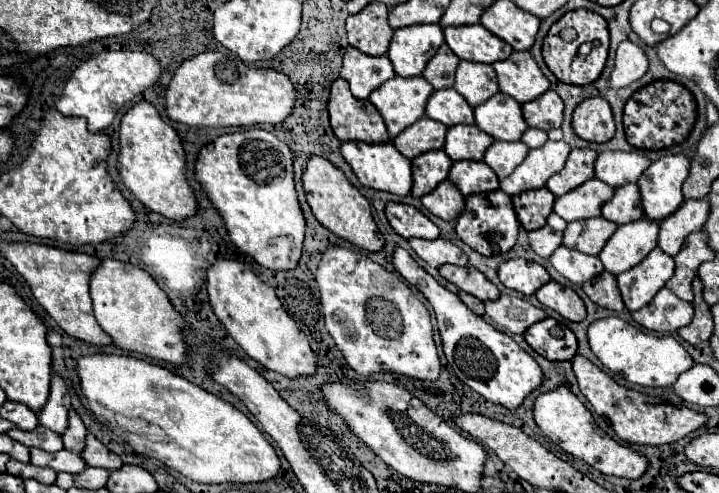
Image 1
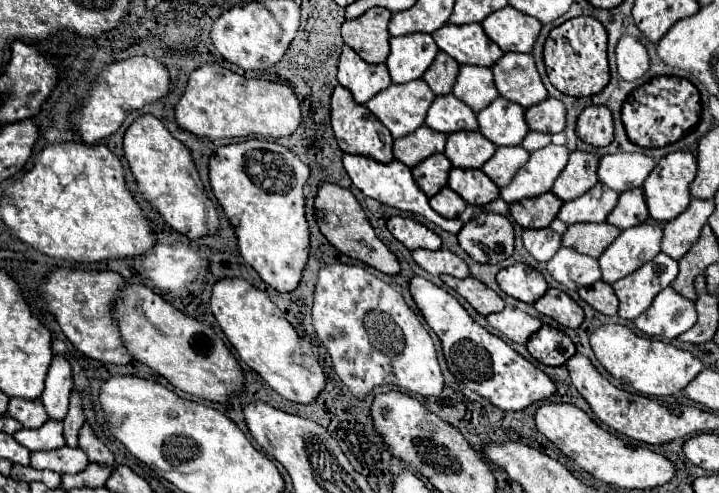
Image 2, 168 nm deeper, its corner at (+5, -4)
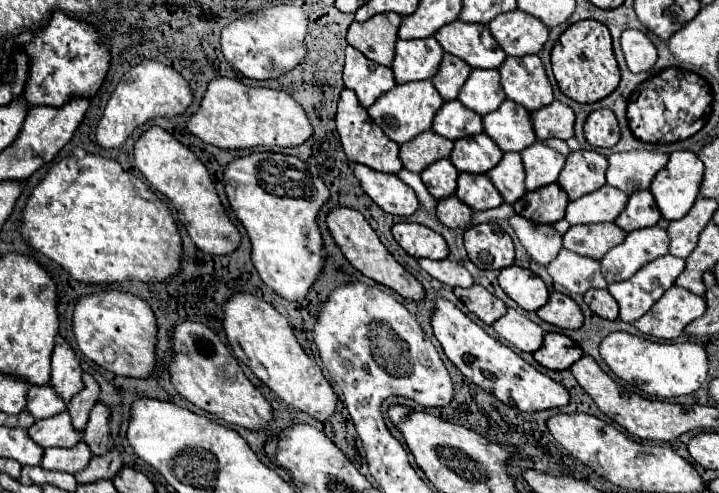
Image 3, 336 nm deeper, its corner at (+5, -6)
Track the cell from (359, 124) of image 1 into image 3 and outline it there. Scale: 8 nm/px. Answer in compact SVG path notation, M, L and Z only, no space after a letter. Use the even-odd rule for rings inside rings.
M345 88L341 92L335 124L337 124L337 132L341 136L341 144L343 144L345 156L351 162L359 162L359 164L365 164L369 168L375 168L379 172L389 172L389 174L397 174L401 170L399 146L369 118L367 110L359 104L355 92L349 90L349 88Z

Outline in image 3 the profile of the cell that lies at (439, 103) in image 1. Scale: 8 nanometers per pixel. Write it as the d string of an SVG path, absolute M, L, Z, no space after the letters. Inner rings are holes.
M449 100L435 114L431 130L435 130L439 136L457 140L483 132L483 122L479 114L465 108L459 100Z

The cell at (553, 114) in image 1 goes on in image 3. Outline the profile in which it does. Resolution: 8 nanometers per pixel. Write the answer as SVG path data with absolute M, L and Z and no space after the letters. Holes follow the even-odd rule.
M555 100L549 106L533 110L531 122L539 140L547 140L547 138L567 140L573 136L575 114L567 104L561 104Z

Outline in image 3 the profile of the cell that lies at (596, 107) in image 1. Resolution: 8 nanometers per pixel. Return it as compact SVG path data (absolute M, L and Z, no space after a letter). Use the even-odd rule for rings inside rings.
M593 110L585 120L585 138L595 148L615 146L621 138L617 118L611 110Z

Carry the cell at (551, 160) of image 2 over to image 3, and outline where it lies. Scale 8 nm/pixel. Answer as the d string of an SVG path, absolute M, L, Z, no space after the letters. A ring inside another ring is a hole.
M539 140L535 144L531 144L529 148L525 148L521 152L521 158L523 158L525 174L527 174L525 188L529 192L543 188L551 182L557 182L557 176L563 170L563 164L565 164L563 154L541 144Z

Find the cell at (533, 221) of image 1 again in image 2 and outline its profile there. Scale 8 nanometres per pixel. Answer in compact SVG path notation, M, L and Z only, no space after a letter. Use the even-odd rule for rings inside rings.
M545 192L541 196L517 200L509 206L509 210L511 218L523 228L547 228L557 218L561 206L561 198L555 198L553 192Z

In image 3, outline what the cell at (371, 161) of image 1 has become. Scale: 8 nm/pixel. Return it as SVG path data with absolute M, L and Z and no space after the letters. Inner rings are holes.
M355 164L355 178L369 198L385 212L395 216L411 216L419 208L419 200L411 186L395 174L377 172L365 164Z

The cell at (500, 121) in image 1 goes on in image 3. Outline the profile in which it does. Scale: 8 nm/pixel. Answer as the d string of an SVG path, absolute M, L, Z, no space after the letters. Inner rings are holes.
M503 100L503 104L497 110L485 114L483 126L485 134L503 152L521 152L533 142L537 142L537 136L529 120L529 110L511 100Z

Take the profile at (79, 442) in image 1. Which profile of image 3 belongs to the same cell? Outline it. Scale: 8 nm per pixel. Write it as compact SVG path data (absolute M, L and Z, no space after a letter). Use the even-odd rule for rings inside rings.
M83 374L83 390L79 394L75 394L71 398L71 402L67 404L67 412L71 416L73 428L77 432L81 432L87 426L87 418L89 418L89 410L95 406L97 398L99 398L99 384L93 380L93 376Z

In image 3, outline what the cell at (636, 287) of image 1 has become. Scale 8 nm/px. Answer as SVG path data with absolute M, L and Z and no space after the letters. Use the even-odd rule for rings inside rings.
M665 254L665 256L659 256L657 260L645 264L637 274L633 274L629 280L625 282L615 282L611 284L607 290L611 292L611 296L617 300L619 304L619 318L623 322L635 322L637 318L641 318L661 296L665 290L669 290L673 284L675 284L675 278L683 272L683 266L685 266L685 260L677 258L677 256L671 256L671 254Z

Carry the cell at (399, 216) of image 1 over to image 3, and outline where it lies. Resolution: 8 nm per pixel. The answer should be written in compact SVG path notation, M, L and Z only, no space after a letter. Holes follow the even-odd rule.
M407 222L395 224L393 238L399 242L399 246L407 254L411 254L415 258L443 260L449 254L449 248L447 248L443 236L421 224L407 224Z

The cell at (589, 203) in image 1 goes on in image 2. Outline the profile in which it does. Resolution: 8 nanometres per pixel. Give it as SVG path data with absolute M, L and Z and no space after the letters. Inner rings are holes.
M605 184L593 186L583 196L565 202L557 214L559 220L565 224L577 224L577 222L605 222L609 212L615 208L619 194Z

